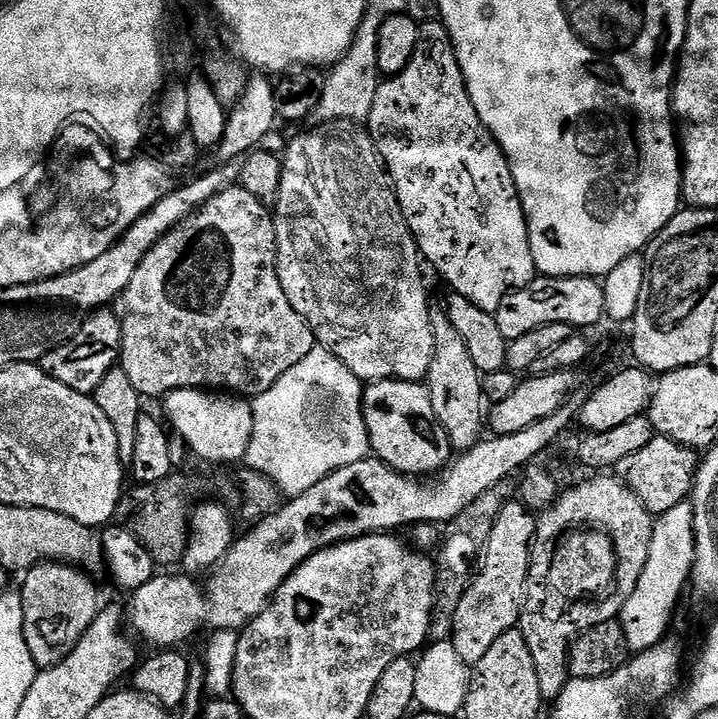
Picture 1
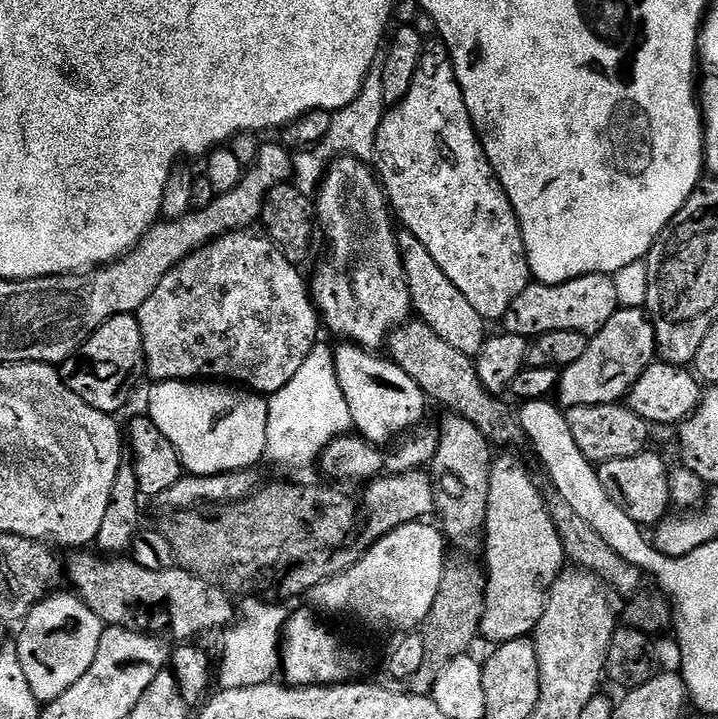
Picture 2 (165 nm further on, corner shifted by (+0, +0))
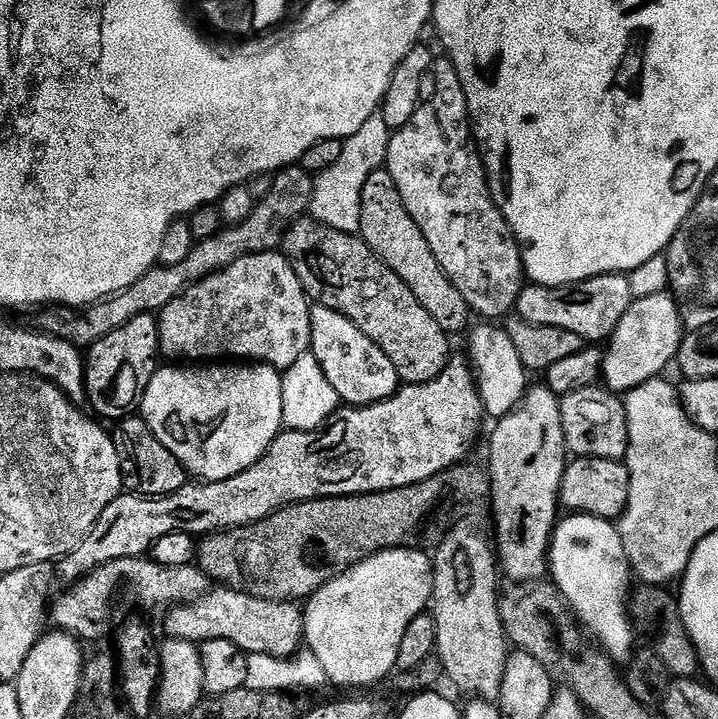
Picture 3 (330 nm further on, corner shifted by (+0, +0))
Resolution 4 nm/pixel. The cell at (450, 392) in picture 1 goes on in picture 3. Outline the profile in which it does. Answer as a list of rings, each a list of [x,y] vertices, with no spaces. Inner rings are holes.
[[[452,528],[435,545],[432,561],[432,603],[430,614],[435,620],[436,656],[445,677],[462,692],[488,701],[499,699],[505,662],[510,646],[502,626],[502,609],[498,606],[498,562],[488,544],[472,528]]]

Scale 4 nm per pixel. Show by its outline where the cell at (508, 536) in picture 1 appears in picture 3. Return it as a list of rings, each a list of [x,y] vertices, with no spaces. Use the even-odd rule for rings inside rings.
[[[546,386],[539,387],[529,387],[520,399],[520,405],[495,421],[496,429],[488,444],[486,475],[490,481],[492,524],[496,527],[494,552],[503,575],[508,575],[512,580],[536,580],[540,575],[545,575],[552,534],[558,523],[556,508],[560,499],[560,486],[570,460],[570,453],[564,446],[560,397],[555,396]]]

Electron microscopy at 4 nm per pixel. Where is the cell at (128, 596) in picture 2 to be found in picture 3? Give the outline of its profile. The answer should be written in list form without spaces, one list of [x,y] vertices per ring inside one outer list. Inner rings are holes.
[[[227,586],[213,587],[202,598],[175,605],[165,616],[165,637],[197,646],[222,638],[234,642],[249,656],[270,654],[286,660],[295,657],[304,644],[304,613],[299,603],[258,598]]]

